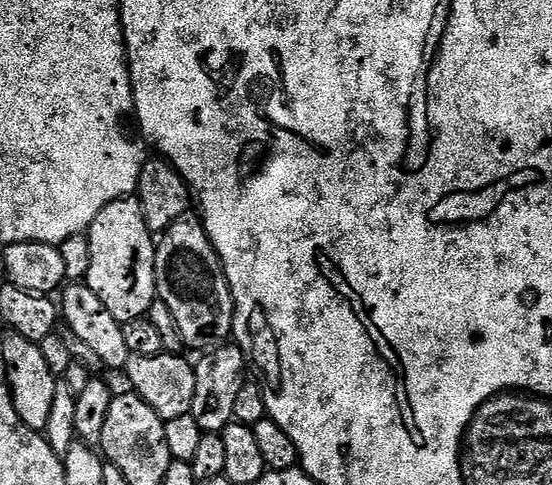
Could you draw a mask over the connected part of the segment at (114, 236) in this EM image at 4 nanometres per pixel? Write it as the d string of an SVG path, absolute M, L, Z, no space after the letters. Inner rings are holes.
M127 198L104 206L88 229L92 266L88 266L84 282L122 325L146 316L158 294L156 240L150 237L152 230L146 224L143 201L139 200Z

